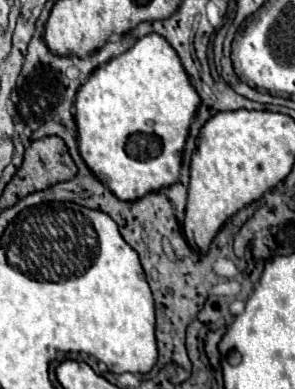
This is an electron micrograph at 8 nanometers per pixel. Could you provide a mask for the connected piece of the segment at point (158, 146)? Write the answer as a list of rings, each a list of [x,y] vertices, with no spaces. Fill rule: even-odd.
[[[158,33],[144,35],[136,45],[122,55],[110,59],[80,87],[76,95],[76,125],[80,155],[90,171],[122,201],[134,201],[146,193],[166,189],[178,181],[182,167],[182,149],[188,137],[190,123],[200,107],[200,95],[190,85],[180,57],[172,45]]]

